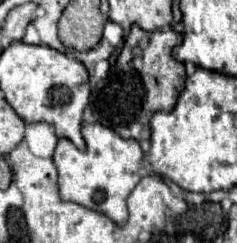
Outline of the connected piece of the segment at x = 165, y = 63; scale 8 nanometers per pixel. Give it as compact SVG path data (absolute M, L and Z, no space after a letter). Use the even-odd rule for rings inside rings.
M133 26L121 48L121 54L109 70L109 76L93 90L91 108L97 122L109 126L123 138L149 140L151 116L161 110L173 110L179 94L185 88L185 66L171 56L173 48L181 42L183 36L171 28L145 32L139 26Z

